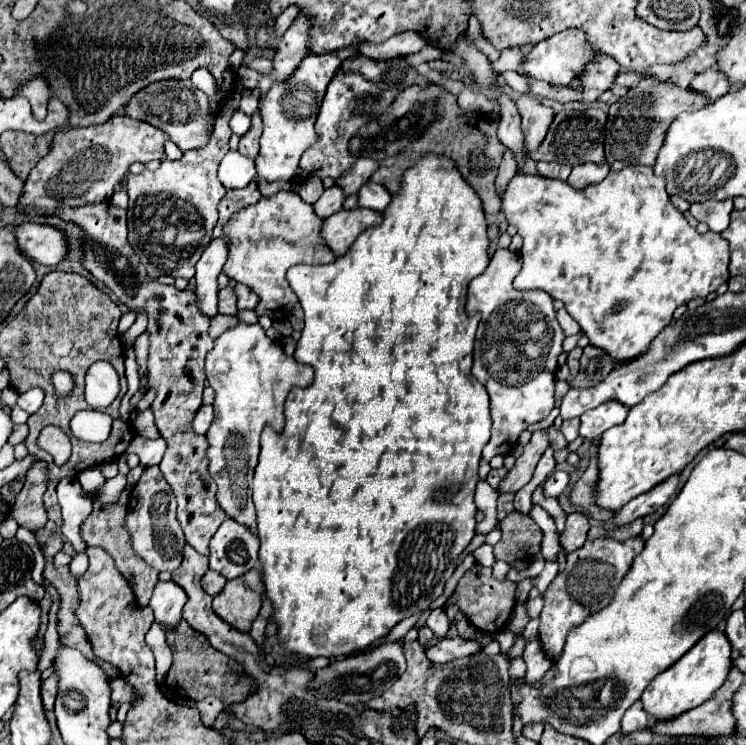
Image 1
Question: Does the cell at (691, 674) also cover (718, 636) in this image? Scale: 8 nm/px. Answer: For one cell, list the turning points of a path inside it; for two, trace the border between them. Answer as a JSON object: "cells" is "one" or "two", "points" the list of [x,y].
{"cells":"one","points":[[703,669]]}

